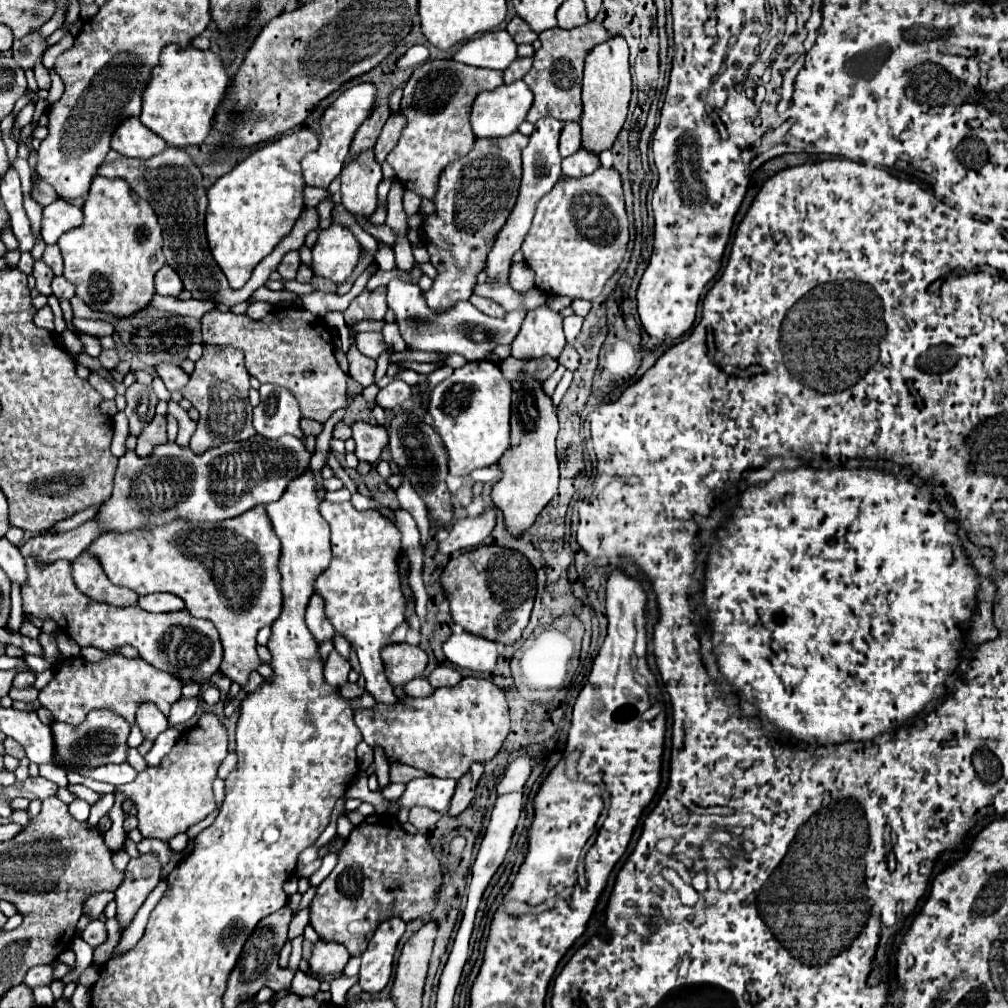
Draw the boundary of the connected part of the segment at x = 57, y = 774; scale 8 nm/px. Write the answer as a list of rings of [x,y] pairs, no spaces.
[[[52,763],[39,765],[39,774],[40,776],[56,783],[58,788],[67,788],[69,785],[67,773]]]

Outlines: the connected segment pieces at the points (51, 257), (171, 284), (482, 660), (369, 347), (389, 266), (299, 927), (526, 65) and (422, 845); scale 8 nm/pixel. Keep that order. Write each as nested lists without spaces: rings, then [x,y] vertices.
[[[47,246],[45,248],[43,262],[55,272],[55,276],[61,276],[63,274],[63,258],[61,258],[61,252],[59,252],[57,246]]]
[[[163,266],[159,274],[155,274],[155,290],[163,296],[177,296],[183,290],[181,278],[171,266]]]
[[[457,630],[443,644],[443,652],[451,664],[471,672],[491,672],[497,662],[497,644],[481,636]]]
[[[361,332],[361,334],[357,334],[357,348],[369,358],[379,358],[381,352],[387,350],[381,332]]]
[[[377,240],[377,244],[379,244],[379,248],[377,248],[377,252],[375,252],[375,262],[377,262],[377,266],[383,268],[383,270],[393,270],[393,268],[395,268],[393,248],[387,246],[387,244],[381,242],[381,240]]]
[[[309,908],[299,910],[297,914],[293,914],[291,924],[289,924],[289,938],[295,938],[303,932],[303,928],[309,924]]]
[[[517,58],[505,72],[503,72],[503,80],[505,84],[511,84],[511,82],[517,82],[521,80],[529,70],[531,70],[531,58]]]
[[[393,814],[367,816],[359,826],[353,828],[345,846],[339,854],[339,862],[333,872],[319,884],[317,894],[311,902],[311,926],[325,942],[341,942],[351,956],[361,956],[367,948],[375,928],[391,918],[399,916],[403,922],[429,916],[437,906],[437,894],[441,888],[441,864],[435,858],[427,838],[423,834],[407,834]]]

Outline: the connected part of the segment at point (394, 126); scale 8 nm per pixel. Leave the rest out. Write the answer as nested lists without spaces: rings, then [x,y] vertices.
[[[395,114],[395,116],[391,116],[391,118],[385,122],[385,126],[383,126],[383,130],[381,130],[381,136],[379,136],[379,140],[377,140],[375,148],[373,148],[375,160],[377,160],[379,164],[383,164],[383,162],[385,162],[385,156],[395,148],[403,126],[405,126],[405,118],[401,118],[401,114]]]

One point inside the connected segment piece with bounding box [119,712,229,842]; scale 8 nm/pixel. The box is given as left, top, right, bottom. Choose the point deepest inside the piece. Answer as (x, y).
(170, 797)

